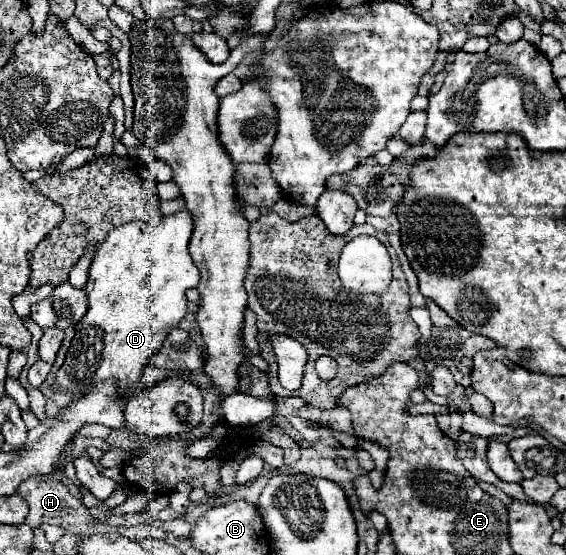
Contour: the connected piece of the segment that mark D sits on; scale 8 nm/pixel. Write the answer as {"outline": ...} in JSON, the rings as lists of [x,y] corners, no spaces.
{"outline":[[[182,208],[180,212],[164,216],[160,226],[152,226],[148,222],[126,222],[114,228],[100,244],[84,288],[88,292],[88,312],[84,320],[76,324],[76,336],[66,352],[66,360],[56,372],[56,382],[60,388],[66,388],[72,398],[78,396],[82,388],[90,388],[90,384],[106,380],[108,376],[126,380],[126,388],[130,388],[162,340],[166,340],[170,330],[176,328],[178,322],[188,314],[186,290],[196,288],[200,282],[200,272],[188,254],[190,236],[192,216],[186,208]]]}

